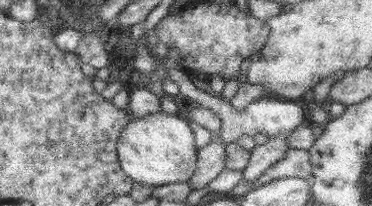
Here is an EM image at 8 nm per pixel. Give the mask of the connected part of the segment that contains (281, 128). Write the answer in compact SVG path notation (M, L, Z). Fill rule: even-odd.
M167 65L161 66L168 70L168 77L178 84L182 97L189 99L194 105L211 108L220 116L222 127L220 127L220 131L216 136L221 139L222 143L237 143L237 141L243 137L253 138L256 134L266 134L269 138L276 136L286 138L290 137L290 134L293 134L293 131L298 125L308 122L304 111L299 105L292 102L280 102L275 97L266 96L248 104L243 110L236 110L232 107L230 99L221 96L217 97L213 93L206 93L196 88L186 71L176 70L176 68L170 68Z

